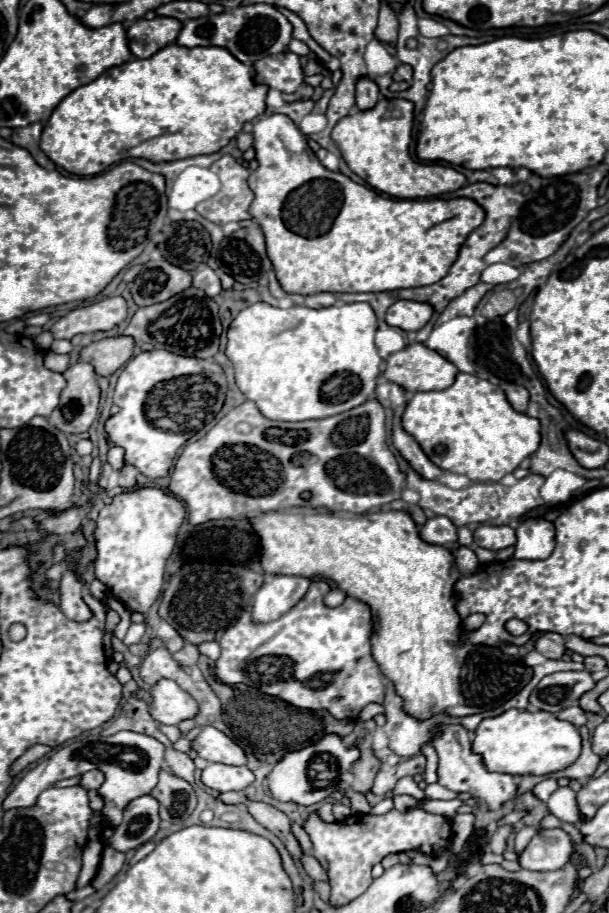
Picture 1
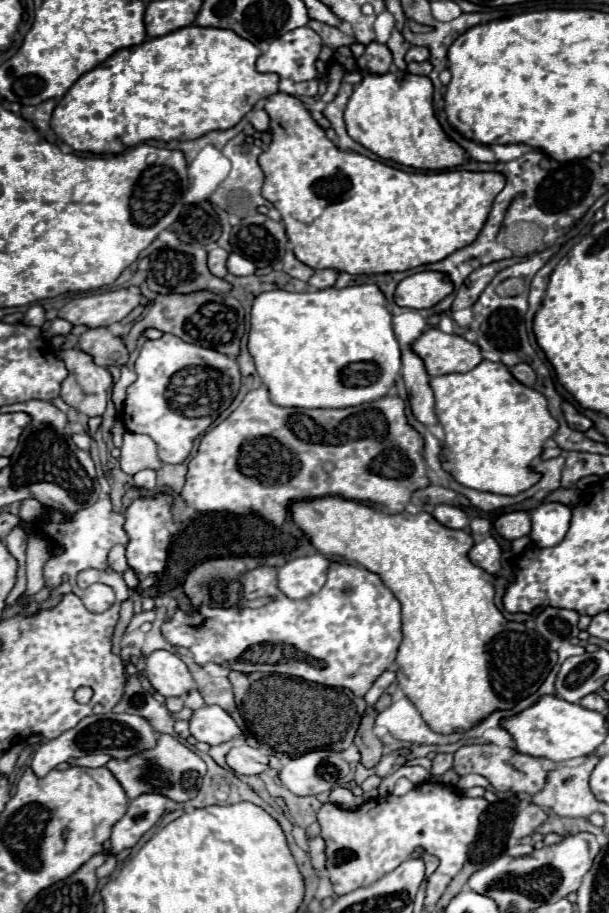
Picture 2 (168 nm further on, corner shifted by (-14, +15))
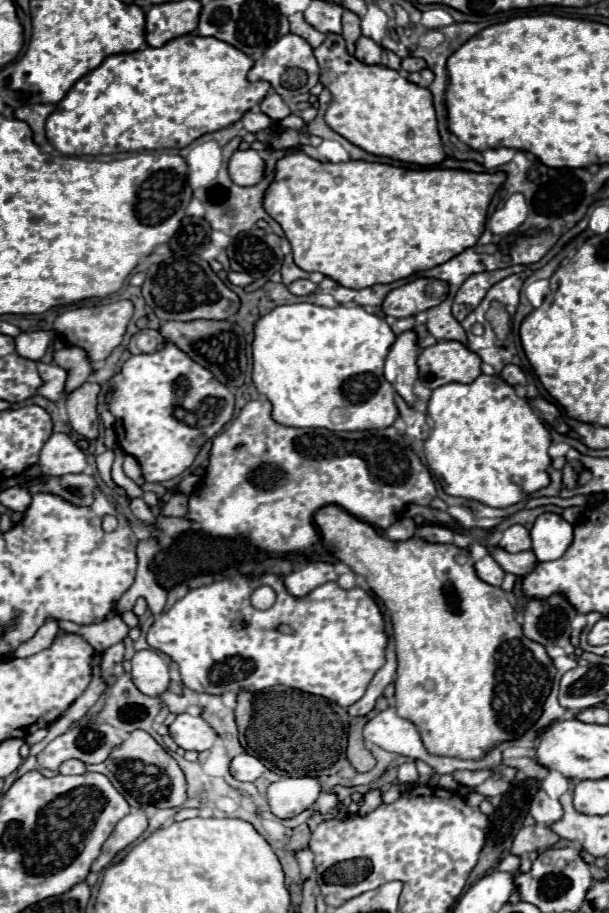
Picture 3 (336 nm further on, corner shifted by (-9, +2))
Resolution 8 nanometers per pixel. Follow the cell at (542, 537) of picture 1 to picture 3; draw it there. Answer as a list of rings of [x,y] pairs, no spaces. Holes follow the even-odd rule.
[[[543,513],[537,517],[533,529],[533,553],[539,561],[553,561],[563,557],[573,541],[573,525],[557,513]]]

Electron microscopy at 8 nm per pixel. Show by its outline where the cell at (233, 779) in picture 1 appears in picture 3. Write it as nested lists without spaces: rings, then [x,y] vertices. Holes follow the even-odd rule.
[[[243,753],[243,755],[237,755],[233,761],[231,761],[231,775],[239,781],[255,781],[261,777],[261,773],[265,771],[265,765],[249,755],[249,753]]]

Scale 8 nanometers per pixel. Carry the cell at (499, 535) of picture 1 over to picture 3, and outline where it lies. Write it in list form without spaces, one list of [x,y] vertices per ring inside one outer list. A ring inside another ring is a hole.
[[[511,525],[509,529],[505,529],[499,547],[503,547],[509,553],[519,553],[519,551],[527,551],[531,549],[531,537],[529,531],[523,525]]]

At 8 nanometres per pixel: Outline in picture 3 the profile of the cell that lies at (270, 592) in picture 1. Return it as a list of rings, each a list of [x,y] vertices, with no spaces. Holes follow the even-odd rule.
[[[308,561],[295,570],[291,575],[285,577],[285,587],[291,595],[295,597],[305,597],[307,593],[311,593],[315,587],[327,583],[327,581],[337,581],[337,573],[333,569],[331,563],[323,561]]]

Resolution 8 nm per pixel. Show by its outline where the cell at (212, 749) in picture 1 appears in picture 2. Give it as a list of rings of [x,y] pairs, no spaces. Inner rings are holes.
[[[204,706],[194,710],[194,716],[190,718],[190,732],[198,742],[206,742],[210,746],[228,742],[232,738],[246,738],[232,716],[220,706]]]

